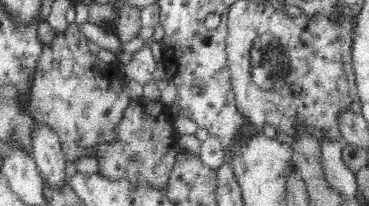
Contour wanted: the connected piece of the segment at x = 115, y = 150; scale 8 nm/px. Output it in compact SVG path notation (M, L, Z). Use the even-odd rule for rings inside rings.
M144 95L131 97L116 127L117 141L95 147L99 173L107 179L128 179L132 187L139 181L148 183L150 187L166 187L179 153L172 122L173 118L169 117L167 105L163 102Z

